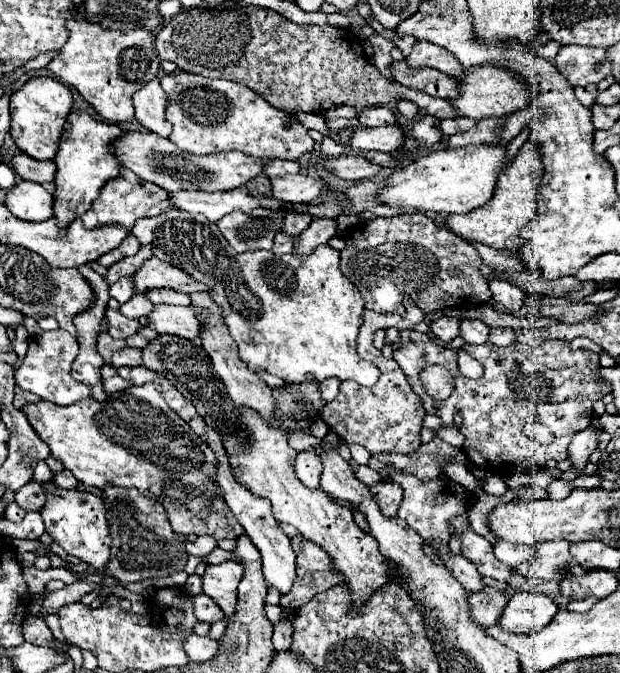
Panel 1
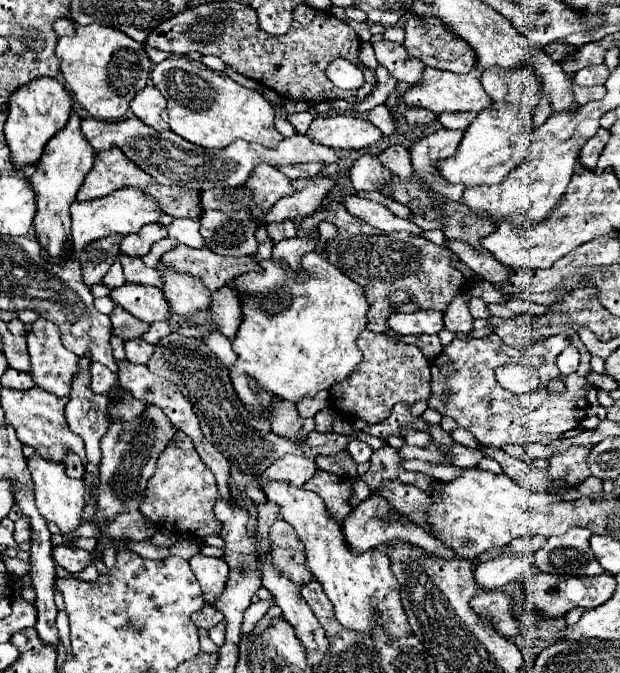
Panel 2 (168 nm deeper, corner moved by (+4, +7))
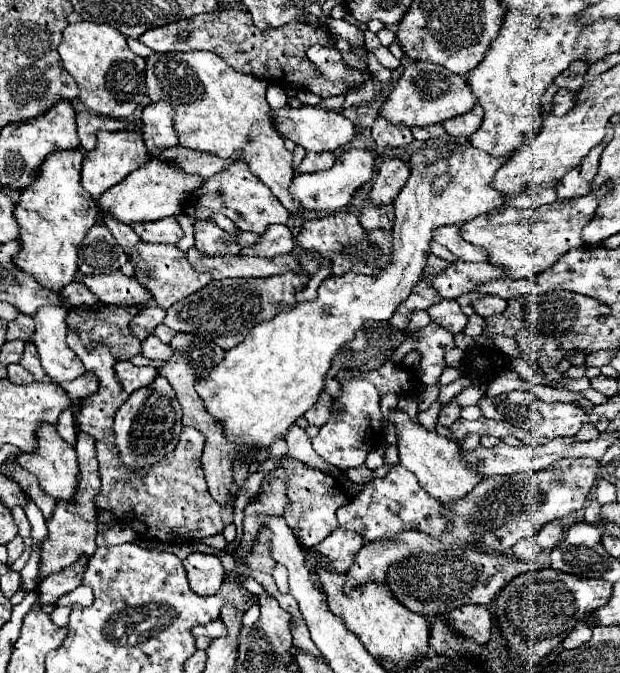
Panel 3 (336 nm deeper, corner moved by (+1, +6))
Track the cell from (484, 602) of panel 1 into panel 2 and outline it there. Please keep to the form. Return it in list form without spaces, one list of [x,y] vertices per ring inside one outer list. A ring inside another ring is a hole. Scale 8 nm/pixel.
[[[498,556],[482,562],[474,576],[484,588],[502,588],[504,584],[516,580],[520,574],[528,574],[532,570],[528,556]]]

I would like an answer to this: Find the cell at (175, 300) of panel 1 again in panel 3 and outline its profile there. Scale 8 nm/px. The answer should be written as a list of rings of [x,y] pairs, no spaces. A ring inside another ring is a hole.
[[[111,217],[105,219],[105,225],[109,227],[109,231],[111,231],[113,237],[117,239],[117,243],[125,249],[125,255],[131,257],[131,251],[135,251],[135,245],[141,241],[141,239],[133,233],[133,229],[131,229],[129,225],[125,225],[125,223],[113,221]]]

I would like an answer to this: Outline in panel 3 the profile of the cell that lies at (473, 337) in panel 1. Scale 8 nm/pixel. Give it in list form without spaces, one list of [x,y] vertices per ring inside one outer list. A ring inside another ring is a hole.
[[[455,299],[441,301],[441,303],[433,305],[431,309],[427,309],[427,313],[431,315],[431,319],[435,323],[439,323],[441,327],[445,327],[453,335],[461,333],[463,327],[467,325],[467,315],[461,311],[461,305]]]

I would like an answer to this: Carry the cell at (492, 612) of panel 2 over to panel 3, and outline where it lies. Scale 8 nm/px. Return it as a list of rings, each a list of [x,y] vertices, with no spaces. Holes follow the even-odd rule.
[[[461,605],[455,611],[451,611],[449,619],[459,633],[473,637],[479,643],[491,641],[491,613],[485,605]]]

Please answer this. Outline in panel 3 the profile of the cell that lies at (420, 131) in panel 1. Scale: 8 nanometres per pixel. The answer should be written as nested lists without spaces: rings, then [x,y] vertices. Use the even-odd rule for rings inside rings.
[[[395,157],[389,161],[383,159],[371,189],[371,199],[375,201],[375,205],[391,203],[397,197],[397,193],[403,189],[403,185],[407,183],[407,177],[409,177],[407,161],[401,161]]]

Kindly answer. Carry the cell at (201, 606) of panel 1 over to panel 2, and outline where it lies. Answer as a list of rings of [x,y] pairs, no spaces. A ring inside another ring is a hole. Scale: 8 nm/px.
[[[206,604],[200,612],[192,614],[192,622],[194,622],[198,628],[210,630],[210,628],[214,628],[216,624],[224,622],[224,616],[220,616],[220,612],[216,612],[210,604]]]

